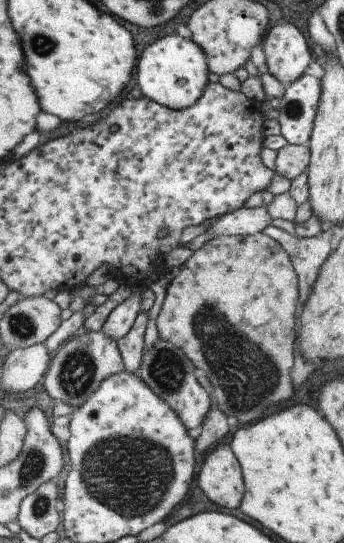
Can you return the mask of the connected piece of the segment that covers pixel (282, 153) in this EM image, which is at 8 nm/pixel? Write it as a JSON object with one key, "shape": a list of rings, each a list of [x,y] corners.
{"shape":[[[287,143],[276,152],[273,172],[292,181],[306,170],[309,149],[307,145]]]}

